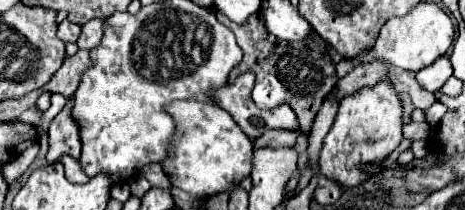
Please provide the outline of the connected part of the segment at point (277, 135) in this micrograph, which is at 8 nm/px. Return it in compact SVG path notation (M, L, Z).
M274 129L264 133L260 139L256 139L256 145L268 145L268 147L294 147L296 137L300 131L286 131L286 129Z

